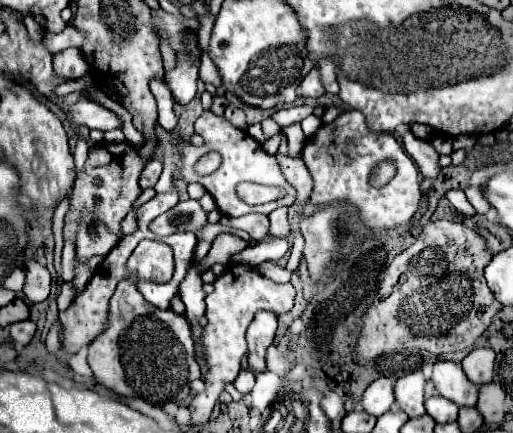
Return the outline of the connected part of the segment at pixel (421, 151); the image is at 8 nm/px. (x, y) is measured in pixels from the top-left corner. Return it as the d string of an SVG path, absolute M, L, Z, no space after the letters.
M410 130L402 136L402 142L404 142L404 148L406 148L408 156L416 162L416 166L420 168L424 178L434 180L440 174L440 164L438 164L438 154L432 148L432 144L416 138Z

